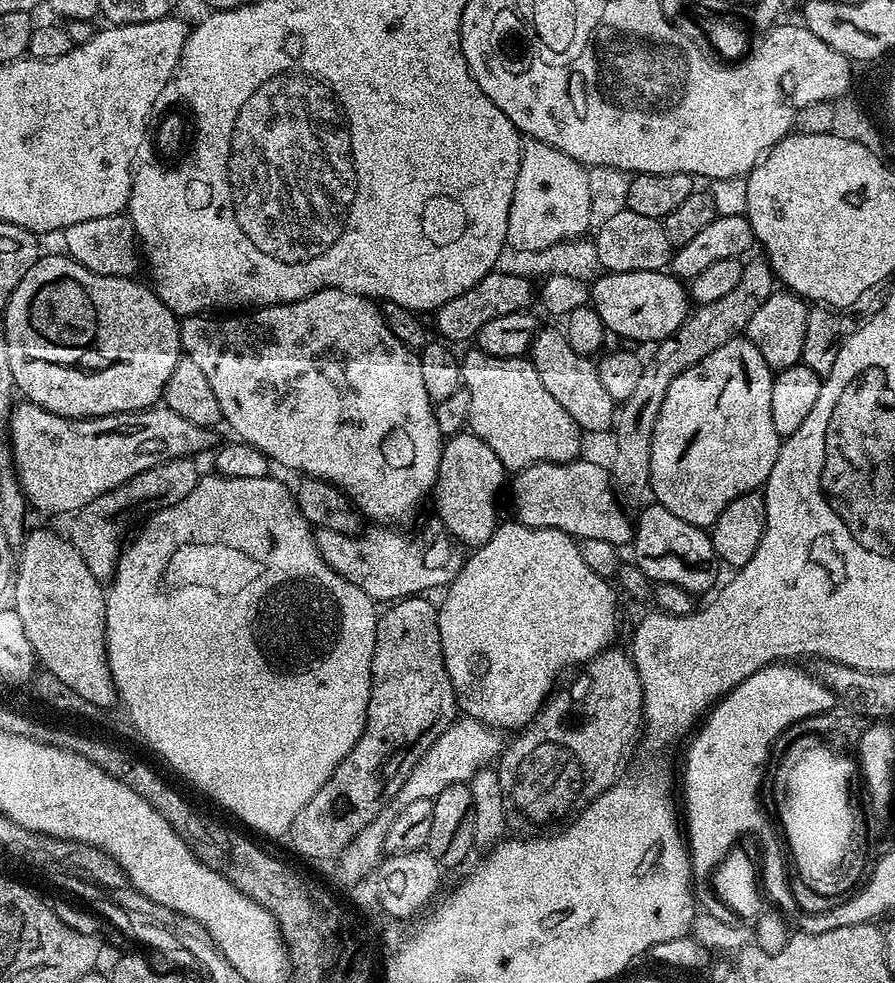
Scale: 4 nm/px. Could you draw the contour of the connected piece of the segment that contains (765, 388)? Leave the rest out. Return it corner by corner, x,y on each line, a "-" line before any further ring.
737,338
726,342
726,346
718,346
718,350
714,350
714,354
706,354
706,358
702,358
702,362
682,370
682,374
678,374
678,378
674,378
674,382
670,382
670,390
666,390
666,402
662,402
662,410
658,414
658,422
654,426
652,449
650,450
650,478
652,479
650,492
651,495
656,495
653,496
655,503
670,510
670,514
678,514
678,518
682,518
682,522
690,522
694,526
708,530
716,523
722,510
726,510
726,506
730,502
734,502
734,498
745,496
747,492
757,491
768,483
768,475
770,470
774,470
774,462
778,458
782,443
782,437
778,434
778,430
774,430
774,414
770,414
773,375
773,369
768,367
766,358
762,358
762,354
758,354
756,347
746,338

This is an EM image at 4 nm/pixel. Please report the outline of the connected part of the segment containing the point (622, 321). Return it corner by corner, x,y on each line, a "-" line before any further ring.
668,270
605,271
591,281
590,304
596,309
598,317
612,336
651,345
666,339
670,334
674,334
674,330
678,330
678,326
682,326
690,311
690,292
685,281
673,276

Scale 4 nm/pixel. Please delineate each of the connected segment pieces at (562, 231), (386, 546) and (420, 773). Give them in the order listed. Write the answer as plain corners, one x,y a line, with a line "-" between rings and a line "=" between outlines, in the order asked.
525,137
507,219
507,245
517,250
540,251
585,235
589,224
592,214
587,169
548,143
=
392,526
373,527
372,537
363,540
363,535
347,536
338,530
316,528
314,535
318,554
346,582
354,582
358,590
365,592
374,602
395,602
407,596
428,594
431,588
443,589
452,583
466,559
461,545
457,544
443,527
428,528
421,536
407,540
399,536
=
467,718
453,719
452,725
442,733
426,750
426,754
410,770
406,782
398,790
394,801
397,809
410,806
410,802
435,800
446,786
454,786
468,781
480,768
487,768
499,757
506,747
501,733
488,724

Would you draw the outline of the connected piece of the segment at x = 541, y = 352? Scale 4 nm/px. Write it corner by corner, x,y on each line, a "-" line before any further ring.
541,327
536,333
530,349
530,359
534,370
538,370
538,378
542,378
542,386
570,418
585,433
604,432
613,427
614,417
618,411
617,401
606,394
602,387
602,378
598,378
598,364
592,356
584,356
570,346
567,335
556,328

